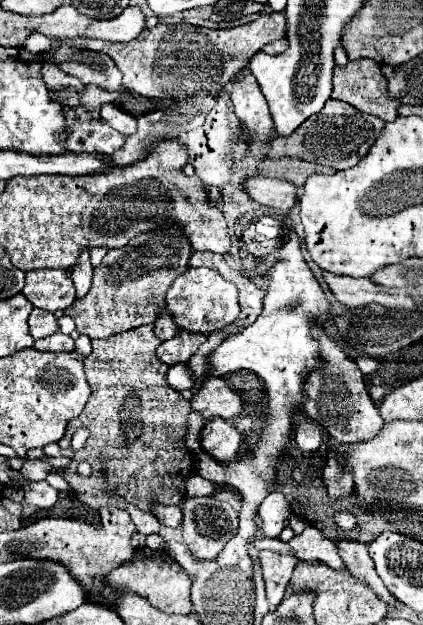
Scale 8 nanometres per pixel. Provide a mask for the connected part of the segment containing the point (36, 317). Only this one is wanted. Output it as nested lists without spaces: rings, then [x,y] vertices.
[[[33,308],[31,316],[29,316],[29,332],[35,340],[51,336],[57,330],[59,330],[59,326],[57,326],[57,320],[51,312],[45,312],[41,308]]]

